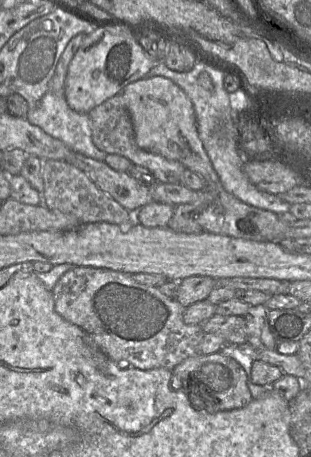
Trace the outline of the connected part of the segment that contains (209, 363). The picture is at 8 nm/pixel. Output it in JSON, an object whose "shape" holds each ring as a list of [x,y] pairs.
{"shape":[[[218,352],[190,357],[176,365],[172,369],[171,387],[185,392],[196,409],[215,413],[247,406],[253,400],[247,382],[244,368],[235,359]]]}

